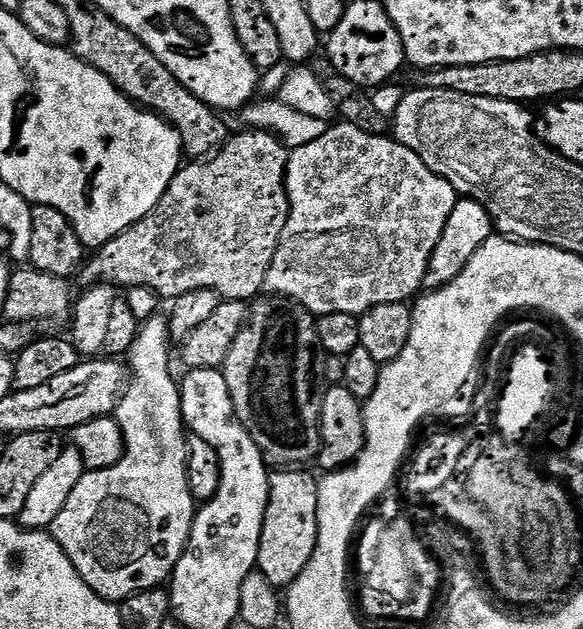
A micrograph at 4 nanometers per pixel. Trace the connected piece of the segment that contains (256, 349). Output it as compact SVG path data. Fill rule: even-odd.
M276 295L266 296L266 301L258 300L249 310L249 320L246 321L231 351L227 355L223 366L223 372L227 379L227 391L231 391L231 403L235 407L238 419L243 423L243 427L251 435L251 439L259 447L259 451L265 457L265 464L269 467L305 467L310 463L316 462L321 453L321 403L319 393L313 390L313 364L317 357L313 352L318 352L317 343L317 317L304 309L298 301L290 301L287 297L278 297Z

